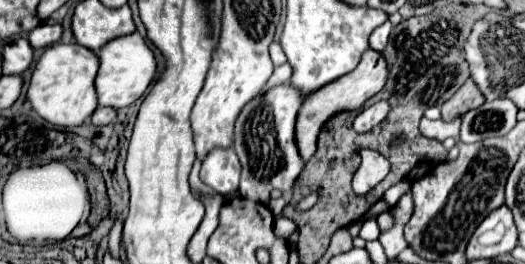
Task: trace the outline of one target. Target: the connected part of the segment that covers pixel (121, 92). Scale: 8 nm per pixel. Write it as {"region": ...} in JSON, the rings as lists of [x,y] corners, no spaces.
{"region":[[[140,34],[122,36],[104,44],[102,50],[98,52],[98,58],[100,58],[100,70],[96,76],[96,92],[100,106],[126,108],[134,104],[146,92],[158,70],[152,46],[144,38],[140,38]]]}

